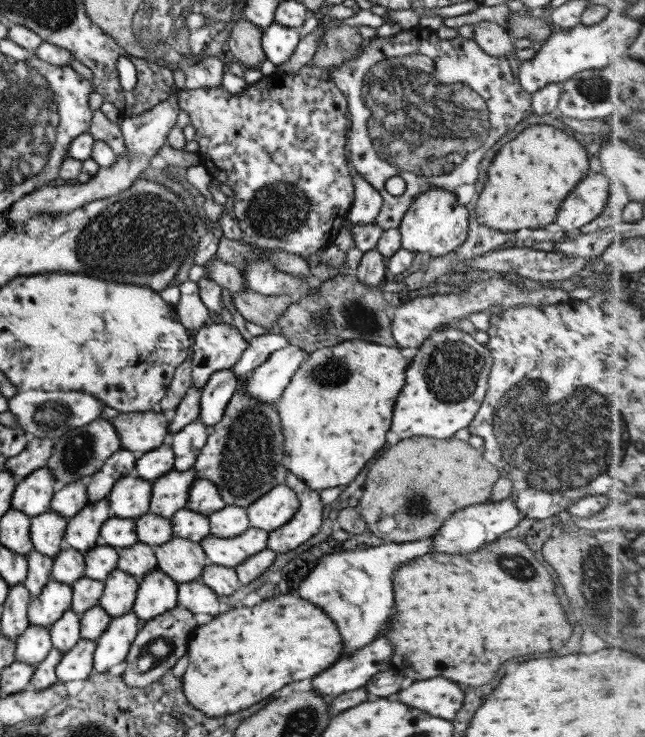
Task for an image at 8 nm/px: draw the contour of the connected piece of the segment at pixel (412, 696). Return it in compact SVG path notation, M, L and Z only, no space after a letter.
M435 676L431 680L413 682L405 690L399 690L397 700L429 716L451 720L461 708L463 692L453 682Z

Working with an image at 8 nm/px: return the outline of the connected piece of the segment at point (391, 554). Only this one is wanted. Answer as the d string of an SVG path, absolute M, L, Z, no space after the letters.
M419 539L409 543L383 542L361 550L339 551L325 554L317 559L315 566L299 583L299 598L315 604L325 612L339 630L343 647L339 658L361 650L379 636L381 624L387 620L393 608L391 572L407 560L429 553L433 539Z

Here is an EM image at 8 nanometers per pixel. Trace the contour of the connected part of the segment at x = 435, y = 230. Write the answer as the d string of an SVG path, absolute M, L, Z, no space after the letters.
M431 188L415 196L407 212L401 216L398 226L401 249L414 254L427 252L430 257L453 252L466 240L470 220L471 215L466 206L457 203L453 192L447 192L443 188Z

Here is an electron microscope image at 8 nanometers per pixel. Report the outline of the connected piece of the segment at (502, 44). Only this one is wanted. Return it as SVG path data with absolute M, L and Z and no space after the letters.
M481 20L472 27L472 39L485 54L503 58L513 50L512 38L497 23Z

